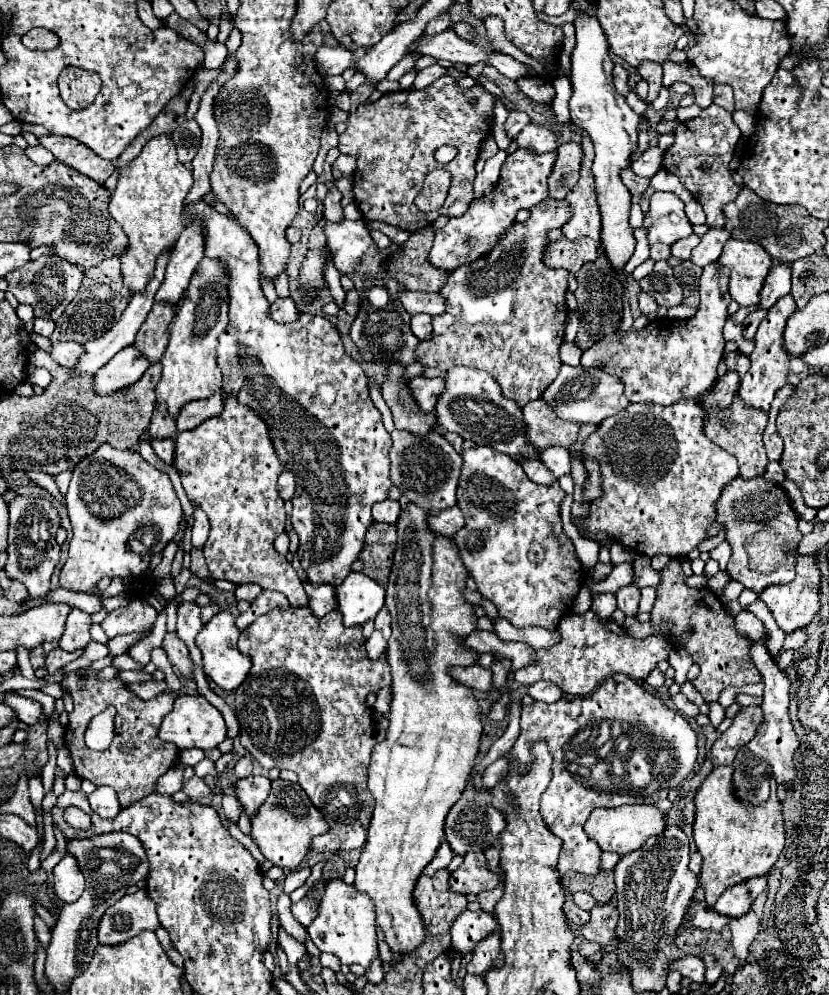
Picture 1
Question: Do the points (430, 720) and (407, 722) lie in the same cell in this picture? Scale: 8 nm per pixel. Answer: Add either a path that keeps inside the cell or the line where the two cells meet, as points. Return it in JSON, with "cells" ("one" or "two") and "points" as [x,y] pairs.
{"cells":"one","points":[[418,727]]}

